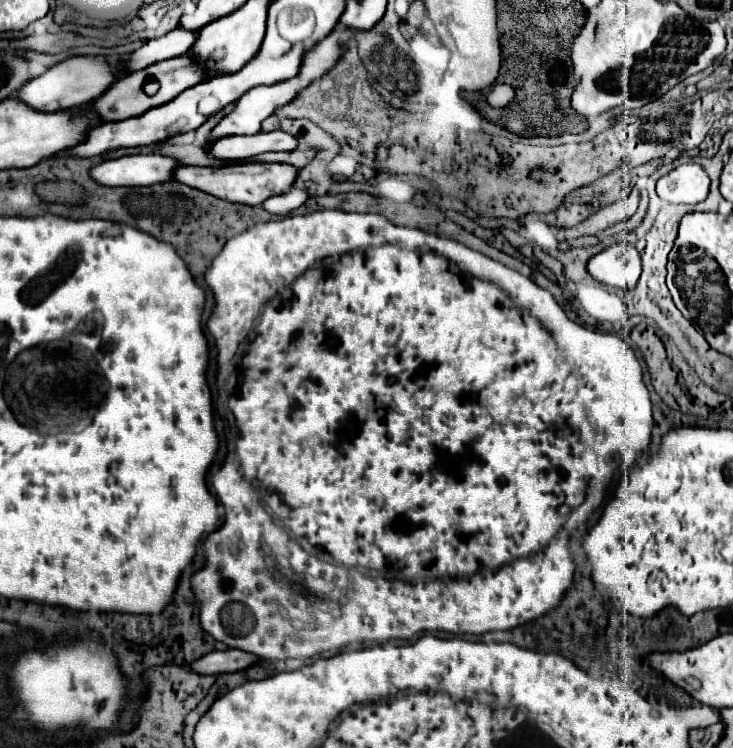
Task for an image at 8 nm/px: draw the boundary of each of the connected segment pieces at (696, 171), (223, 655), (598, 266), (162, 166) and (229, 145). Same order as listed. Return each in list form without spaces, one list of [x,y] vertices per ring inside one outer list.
[[[697,163],[681,165],[657,181],[657,195],[667,203],[701,203],[709,195],[707,173]]]
[[[225,649],[225,651],[213,651],[191,663],[193,671],[199,671],[201,675],[221,675],[221,673],[233,673],[243,671],[261,659],[253,653],[241,651],[241,649]]]
[[[613,243],[587,263],[589,273],[611,287],[633,289],[641,275],[641,257],[633,245]]]
[[[131,155],[105,159],[91,167],[91,179],[107,187],[139,187],[169,181],[179,163],[163,155]]]
[[[271,131],[245,137],[243,135],[221,137],[211,147],[207,147],[205,153],[215,159],[241,161],[267,151],[293,151],[293,149],[297,149],[297,139],[293,135],[287,135],[283,131]]]

